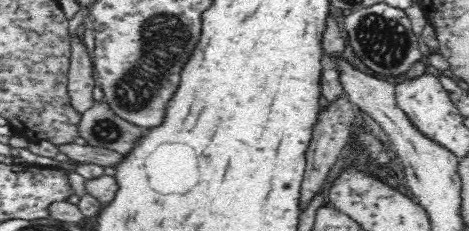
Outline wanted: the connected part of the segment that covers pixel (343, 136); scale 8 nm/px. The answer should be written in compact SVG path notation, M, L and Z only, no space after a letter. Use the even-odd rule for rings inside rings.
M340 95L336 101L330 101L330 107L324 111L320 109L318 113L318 123L312 129L312 139L310 139L310 149L306 151L306 169L302 175L302 187L300 187L300 213L308 209L316 193L322 193L326 179L330 177L330 169L336 163L340 151L346 147L352 135L352 127L360 121L360 117L354 113L354 107L346 95Z

